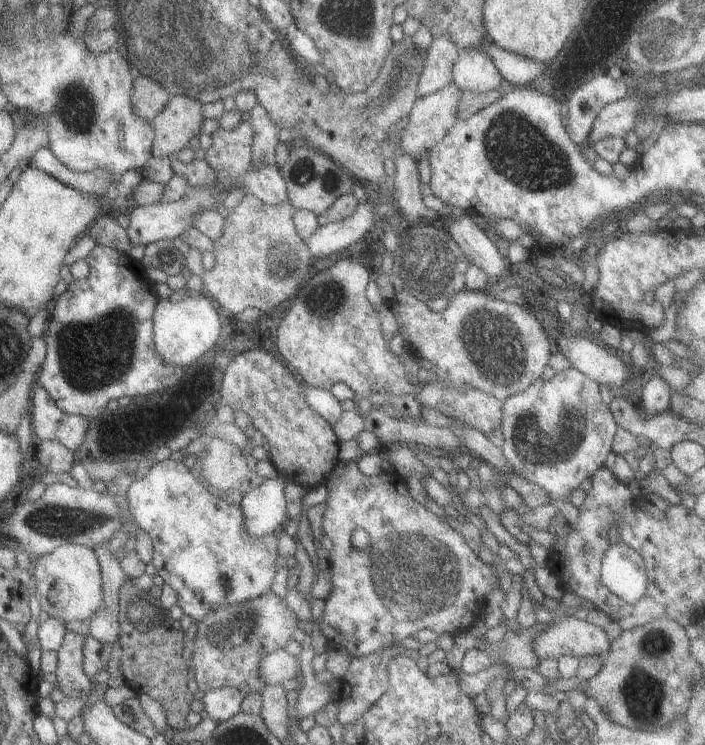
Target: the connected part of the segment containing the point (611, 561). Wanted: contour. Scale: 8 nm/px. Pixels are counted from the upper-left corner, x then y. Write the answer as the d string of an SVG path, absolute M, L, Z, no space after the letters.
M620 541L610 544L602 558L600 580L624 602L633 603L646 594L647 567L639 552Z

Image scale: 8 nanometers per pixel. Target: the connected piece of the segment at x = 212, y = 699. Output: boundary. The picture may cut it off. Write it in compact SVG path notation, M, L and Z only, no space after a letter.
M222 686L222 688L215 688L210 692L205 692L197 707L206 710L208 716L216 720L216 722L224 722L234 718L242 710L243 697L240 690Z

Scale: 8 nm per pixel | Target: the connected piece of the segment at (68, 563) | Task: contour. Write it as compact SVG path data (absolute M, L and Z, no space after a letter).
M64 543L37 558L32 571L34 595L40 602L41 609L50 617L64 622L70 620L90 620L96 610L104 604L101 570L94 549L74 543Z

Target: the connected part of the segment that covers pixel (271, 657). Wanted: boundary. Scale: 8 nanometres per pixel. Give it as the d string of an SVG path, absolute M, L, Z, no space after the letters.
M276 650L266 654L260 660L260 679L267 684L281 684L284 680L293 680L301 673L299 658L288 651Z

